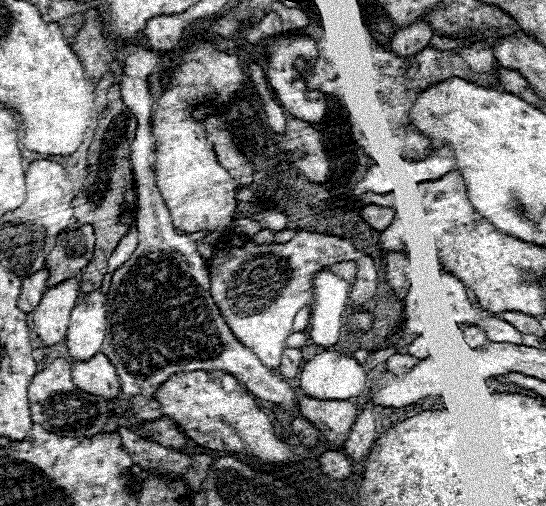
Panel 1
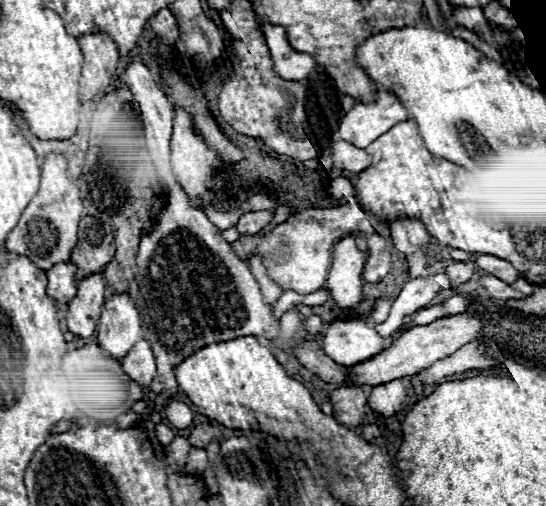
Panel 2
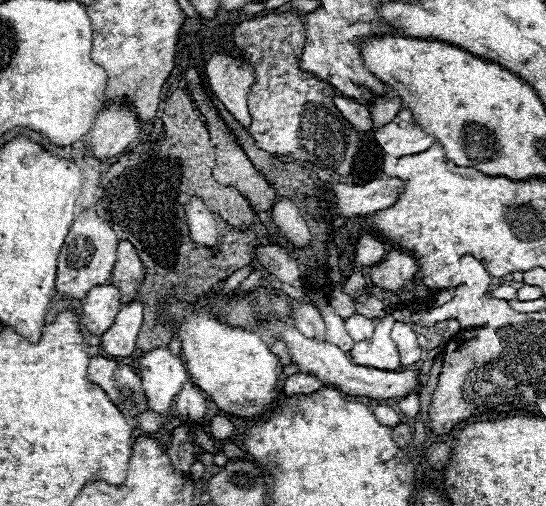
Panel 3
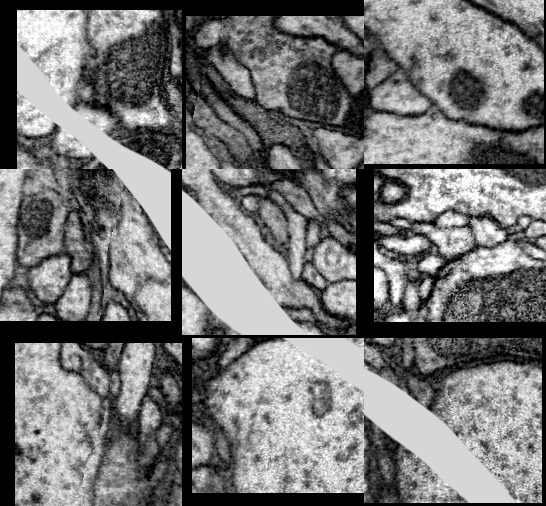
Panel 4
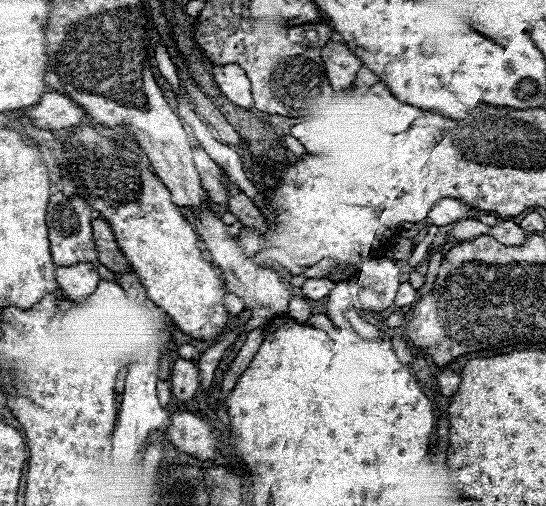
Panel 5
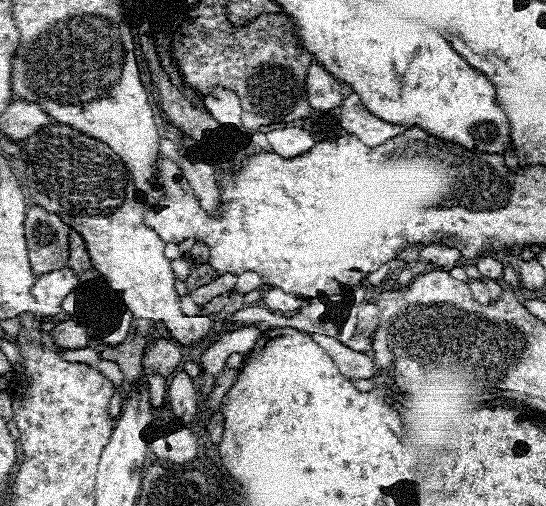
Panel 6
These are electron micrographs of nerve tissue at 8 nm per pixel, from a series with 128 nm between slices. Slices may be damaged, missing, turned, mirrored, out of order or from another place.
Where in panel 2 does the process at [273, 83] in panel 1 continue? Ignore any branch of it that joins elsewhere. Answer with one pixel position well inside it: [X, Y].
[297, 66]

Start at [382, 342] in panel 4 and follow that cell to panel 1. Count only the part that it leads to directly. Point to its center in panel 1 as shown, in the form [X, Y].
[358, 444]

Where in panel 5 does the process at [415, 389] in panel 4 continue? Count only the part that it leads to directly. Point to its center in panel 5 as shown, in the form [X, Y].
[449, 382]

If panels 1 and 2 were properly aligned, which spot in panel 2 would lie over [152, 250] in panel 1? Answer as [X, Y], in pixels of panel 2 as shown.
[174, 228]

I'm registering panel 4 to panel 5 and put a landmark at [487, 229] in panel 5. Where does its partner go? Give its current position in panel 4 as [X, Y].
[486, 234]

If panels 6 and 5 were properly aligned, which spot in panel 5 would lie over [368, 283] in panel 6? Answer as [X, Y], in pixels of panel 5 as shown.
[408, 242]

